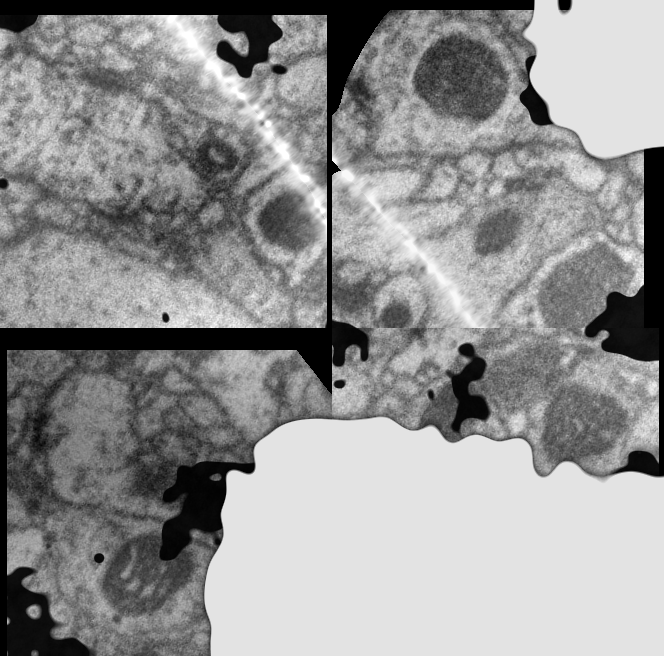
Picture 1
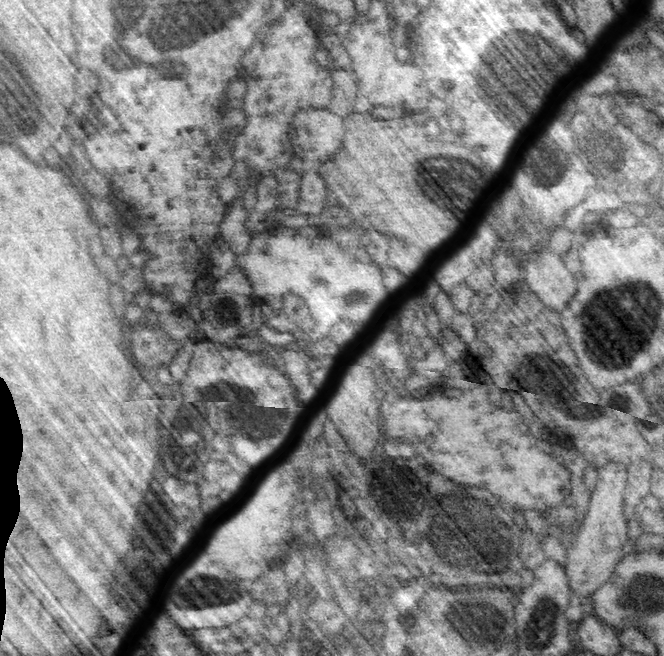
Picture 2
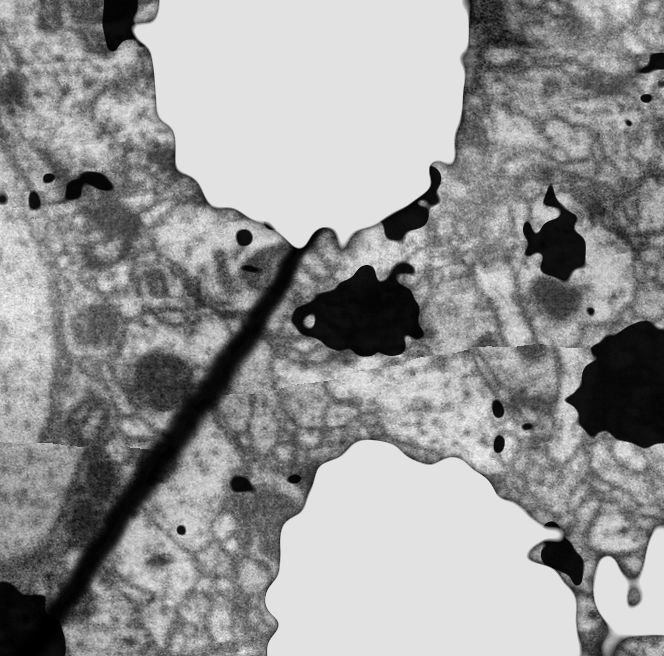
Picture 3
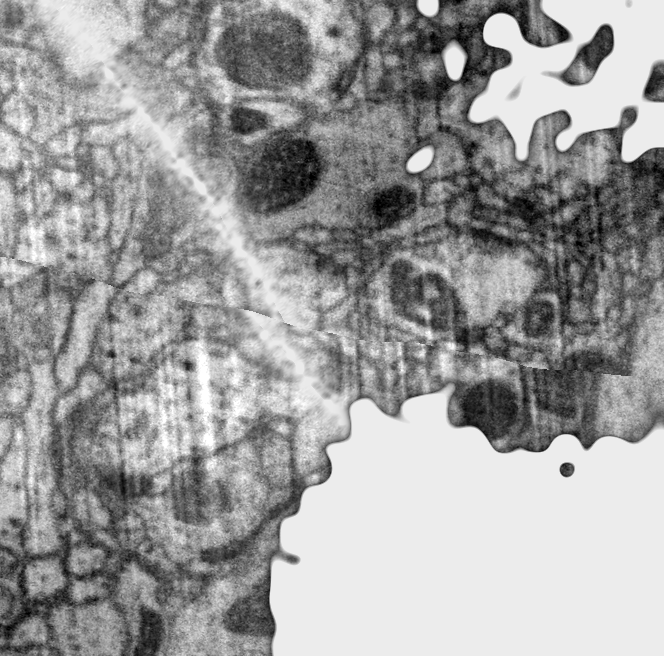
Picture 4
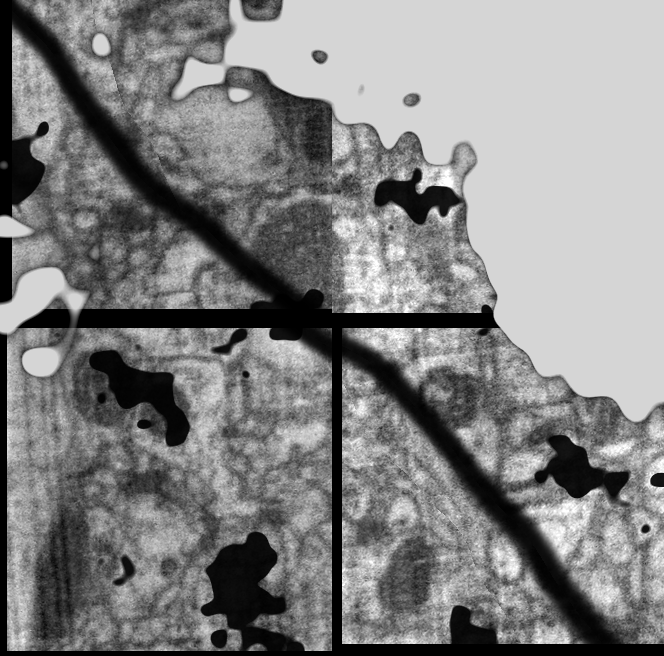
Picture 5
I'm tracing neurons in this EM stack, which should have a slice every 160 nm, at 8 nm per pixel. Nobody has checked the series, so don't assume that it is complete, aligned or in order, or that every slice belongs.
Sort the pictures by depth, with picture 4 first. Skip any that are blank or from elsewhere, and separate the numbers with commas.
4, 3, 2, 1, 5

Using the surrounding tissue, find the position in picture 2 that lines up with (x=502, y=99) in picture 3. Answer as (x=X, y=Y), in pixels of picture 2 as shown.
(x=573, y=135)

